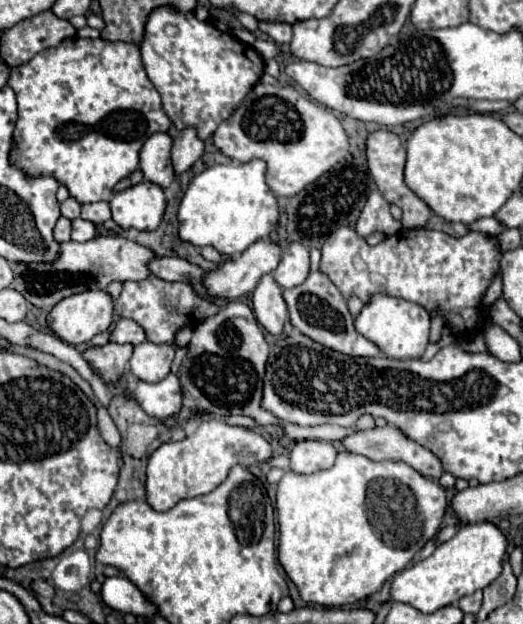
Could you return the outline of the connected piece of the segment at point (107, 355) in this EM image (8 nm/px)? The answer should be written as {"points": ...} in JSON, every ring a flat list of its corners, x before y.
{"points":[[107,342,103,346,91,346,81,352,85,362,91,366,95,376,107,386,115,386,127,372,127,362,133,354,133,344]]}

